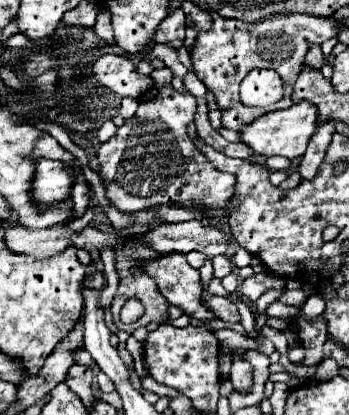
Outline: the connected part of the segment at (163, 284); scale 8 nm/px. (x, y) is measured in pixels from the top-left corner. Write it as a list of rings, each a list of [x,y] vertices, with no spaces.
[[[170,253],[154,259],[146,263],[144,269],[158,283],[160,293],[170,305],[180,307],[186,315],[200,321],[216,319],[216,315],[202,303],[204,289],[200,285],[200,271],[190,267],[182,253]]]

